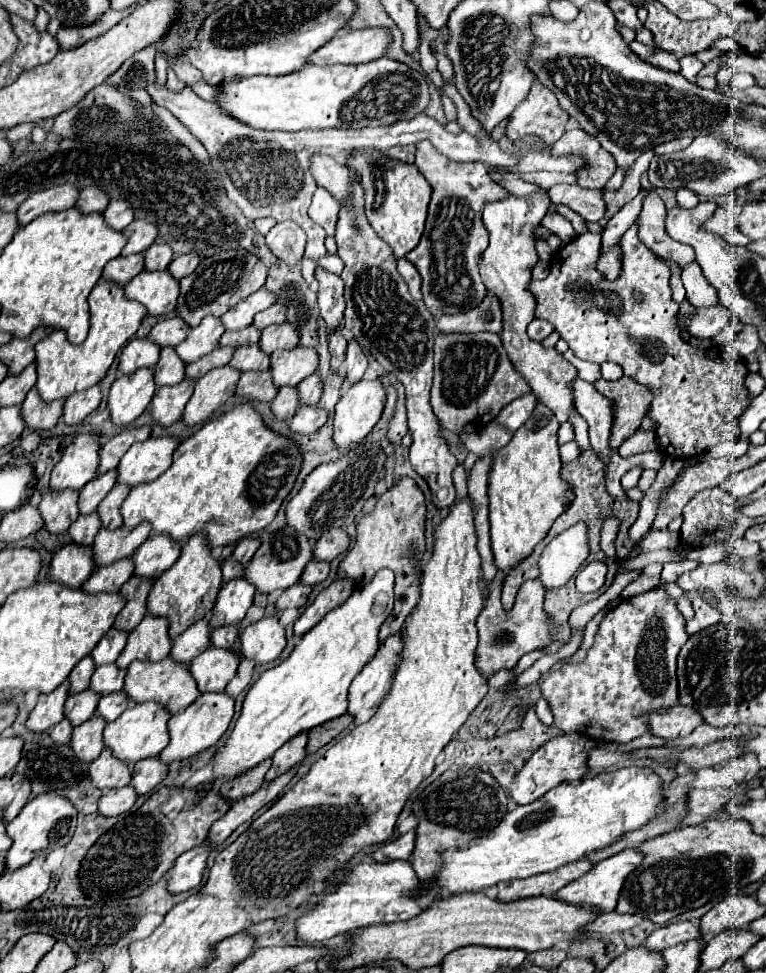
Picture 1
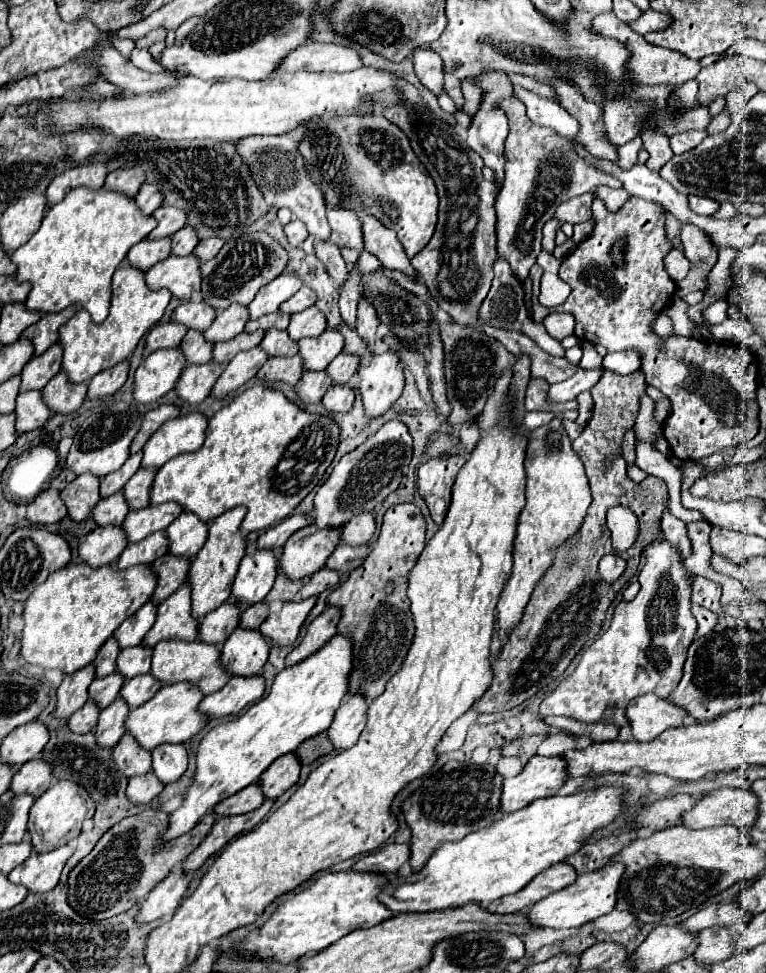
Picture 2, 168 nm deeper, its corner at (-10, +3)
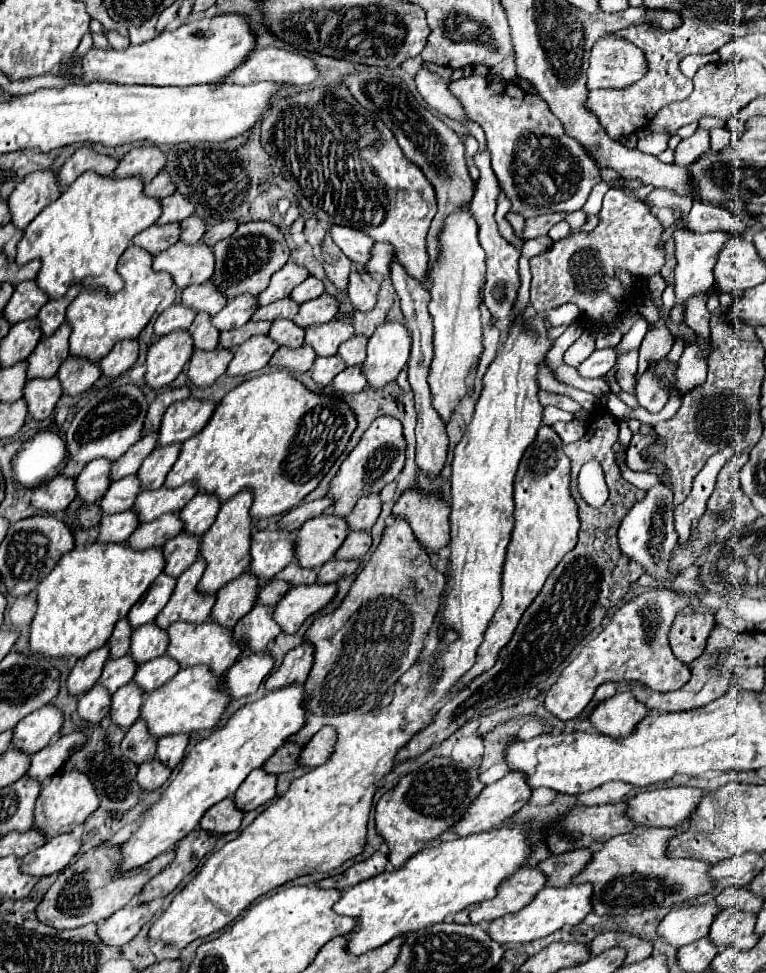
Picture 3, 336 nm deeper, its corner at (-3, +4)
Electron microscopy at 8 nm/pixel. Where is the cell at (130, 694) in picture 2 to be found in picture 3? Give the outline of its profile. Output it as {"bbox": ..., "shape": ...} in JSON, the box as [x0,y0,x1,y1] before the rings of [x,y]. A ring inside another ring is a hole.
{"bbox":[134,658,180,692],"shape":[[[154,658],[142,666],[138,666],[134,674],[134,682],[142,692],[152,692],[160,688],[164,682],[168,682],[176,672],[180,670],[178,662],[170,662],[170,658]]]}

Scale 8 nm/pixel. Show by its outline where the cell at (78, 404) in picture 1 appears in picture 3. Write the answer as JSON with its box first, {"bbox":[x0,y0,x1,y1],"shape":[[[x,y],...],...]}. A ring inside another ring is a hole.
{"bbox":[100,340,138,378],"shape":[[[126,340],[118,342],[102,360],[100,360],[100,372],[106,378],[118,378],[122,372],[126,372],[138,358],[138,340]]]}

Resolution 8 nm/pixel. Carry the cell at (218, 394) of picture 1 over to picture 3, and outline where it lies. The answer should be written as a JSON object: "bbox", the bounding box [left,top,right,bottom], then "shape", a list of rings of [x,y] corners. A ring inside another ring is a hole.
{"bbox":[226,336,278,376],"shape":[[[254,336],[252,340],[240,344],[234,350],[234,358],[232,358],[226,374],[228,376],[244,376],[244,374],[262,370],[268,364],[268,360],[272,358],[276,348],[278,348],[278,344],[270,342],[270,338]]]}

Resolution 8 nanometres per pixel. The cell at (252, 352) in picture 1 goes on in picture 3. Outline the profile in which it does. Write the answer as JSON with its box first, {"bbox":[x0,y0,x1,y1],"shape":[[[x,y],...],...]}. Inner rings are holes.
{"bbox":[268,320,304,348],"shape":[[[274,320],[270,326],[268,336],[278,344],[278,346],[286,346],[286,348],[298,348],[302,346],[302,334],[304,330],[300,326],[296,326],[292,320]]]}

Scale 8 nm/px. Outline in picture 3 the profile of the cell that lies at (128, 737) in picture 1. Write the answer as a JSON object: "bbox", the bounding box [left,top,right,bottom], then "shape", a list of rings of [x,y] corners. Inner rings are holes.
{"bbox":[140,666,230,738],"shape":[[[204,666],[182,668],[164,686],[146,694],[140,708],[140,720],[146,724],[150,736],[162,738],[168,734],[192,734],[192,732],[214,728],[226,704],[230,702],[230,698],[218,692],[220,680],[222,678],[214,678],[210,670],[204,670]]]}

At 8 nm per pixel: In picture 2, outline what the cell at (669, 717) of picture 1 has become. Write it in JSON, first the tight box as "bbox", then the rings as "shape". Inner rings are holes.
{"bbox":[625,693,687,741],"shape":[[[653,693],[639,695],[625,709],[625,717],[629,721],[635,741],[653,741],[665,729],[683,725],[685,715],[687,713],[681,707]]]}

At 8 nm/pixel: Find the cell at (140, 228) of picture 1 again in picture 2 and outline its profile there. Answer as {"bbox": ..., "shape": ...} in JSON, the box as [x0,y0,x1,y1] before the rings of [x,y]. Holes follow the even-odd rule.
{"bbox":[147,205,185,239],"shape":[[[161,205],[153,217],[157,219],[157,227],[151,231],[151,235],[147,239],[159,239],[159,237],[167,237],[177,233],[183,225],[185,225],[185,211],[181,211],[179,207],[169,207],[169,205]]]}

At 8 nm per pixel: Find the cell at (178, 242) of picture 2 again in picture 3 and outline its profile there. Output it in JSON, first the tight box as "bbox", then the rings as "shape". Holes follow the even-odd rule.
{"bbox":[180,216,206,244],"shape":[[[190,216],[190,218],[182,220],[182,224],[180,224],[180,242],[196,244],[196,242],[200,242],[204,230],[206,230],[206,224],[198,216]]]}

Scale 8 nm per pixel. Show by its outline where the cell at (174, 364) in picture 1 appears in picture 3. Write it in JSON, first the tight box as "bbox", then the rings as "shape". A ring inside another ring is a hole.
{"bbox":[188,314,218,350],"shape":[[[196,314],[192,326],[188,328],[192,342],[194,342],[194,350],[214,350],[218,348],[218,330],[214,330],[214,326],[210,326],[210,316],[208,314]]]}

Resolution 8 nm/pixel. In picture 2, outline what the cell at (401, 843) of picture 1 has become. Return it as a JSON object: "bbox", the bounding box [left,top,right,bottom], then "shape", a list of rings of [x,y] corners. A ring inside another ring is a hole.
{"bbox":[353,843,409,875],"shape":[[[387,843],[381,849],[365,855],[353,865],[353,871],[359,873],[379,873],[379,875],[395,875],[403,863],[409,861],[409,845]]]}

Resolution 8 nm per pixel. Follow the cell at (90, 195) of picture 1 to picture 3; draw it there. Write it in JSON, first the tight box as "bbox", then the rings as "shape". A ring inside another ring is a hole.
{"bbox":[112,148,166,184],"shape":[[[134,148],[130,150],[112,172],[112,178],[142,178],[144,184],[148,184],[162,168],[162,162],[166,162],[164,154],[158,148]]]}

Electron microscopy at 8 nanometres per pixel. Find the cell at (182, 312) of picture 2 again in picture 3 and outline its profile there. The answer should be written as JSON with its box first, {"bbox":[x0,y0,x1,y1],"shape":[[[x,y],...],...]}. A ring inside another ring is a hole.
{"bbox":[182,280,228,316],"shape":[[[210,280],[206,284],[200,284],[200,286],[188,286],[182,292],[182,304],[186,308],[192,308],[196,312],[206,312],[210,316],[218,314],[218,310],[222,310],[222,306],[226,302],[228,300],[222,298],[218,288]]]}

